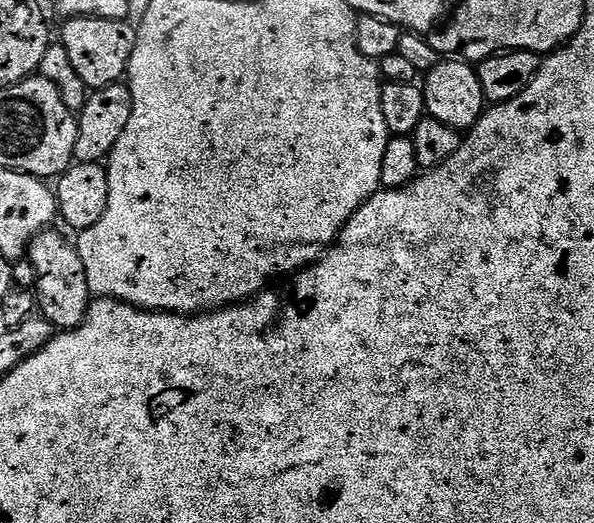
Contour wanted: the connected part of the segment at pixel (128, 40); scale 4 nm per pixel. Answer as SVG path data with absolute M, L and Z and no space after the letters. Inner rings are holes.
M78 16L75 20L64 21L63 27L65 29L62 30L61 36L59 36L59 43L67 50L67 55L70 56L75 71L79 73L79 78L83 78L86 89L106 88L118 83L128 73L129 59L137 41L137 30L132 23L123 20L104 20L103 18Z

